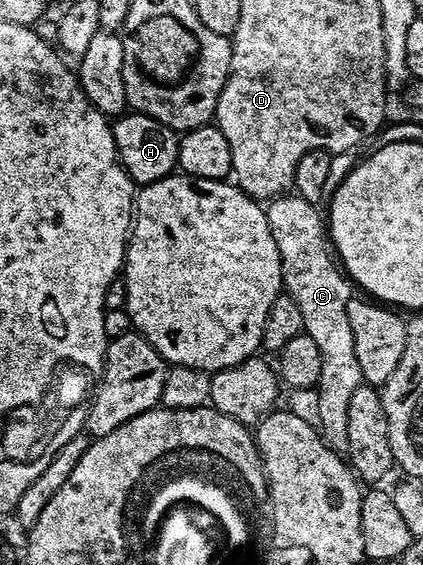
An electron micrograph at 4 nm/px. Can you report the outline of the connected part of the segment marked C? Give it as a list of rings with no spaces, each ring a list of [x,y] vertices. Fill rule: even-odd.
[[[289,192],[267,203],[266,213],[282,268],[283,289],[302,312],[304,333],[318,344],[322,355],[322,372],[314,389],[318,392],[318,427],[320,436],[331,450],[347,451],[346,427],[350,425],[348,409],[354,392],[364,382],[358,356],[354,356],[354,332],[350,328],[348,301],[354,297],[354,286],[341,263],[334,257],[334,247],[326,229],[326,218],[313,203]]]

